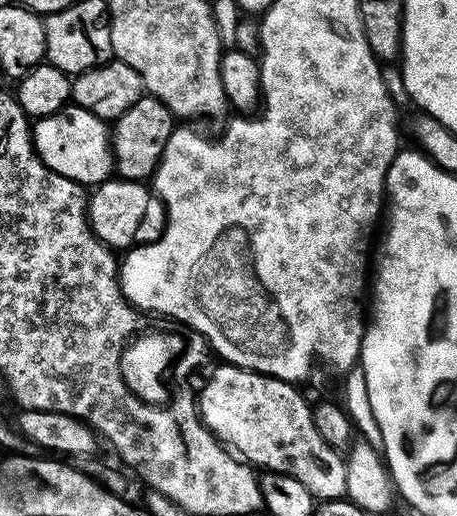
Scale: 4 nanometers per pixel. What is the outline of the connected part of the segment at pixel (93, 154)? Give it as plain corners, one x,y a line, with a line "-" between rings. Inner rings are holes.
69,103
61,112
39,118
32,125
32,146
47,169
85,187
95,187
113,176
109,122
86,111
81,105

